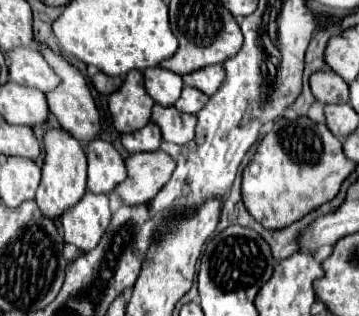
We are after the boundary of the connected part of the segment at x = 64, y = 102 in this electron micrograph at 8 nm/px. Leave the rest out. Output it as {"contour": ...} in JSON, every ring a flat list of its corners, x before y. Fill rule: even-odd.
{"contour":[[35,38,33,42,35,42,35,50,39,50,39,54,41,54,47,62,51,62,51,68,53,68,55,74,61,78,59,86,57,86,55,90,51,90,51,92,45,94,45,96,47,96,47,104,49,104,49,110,57,116,59,124,61,124,63,128,67,128,79,142,87,142,87,140,91,140,91,138,97,138,97,136,99,136,99,130,101,130,99,112,97,112,97,108,95,108,93,96,91,96,91,92,89,92,89,88,87,88,87,82,85,82,83,74,81,74,73,64,69,64,63,54,51,50,47,44,39,42,37,38]]}

